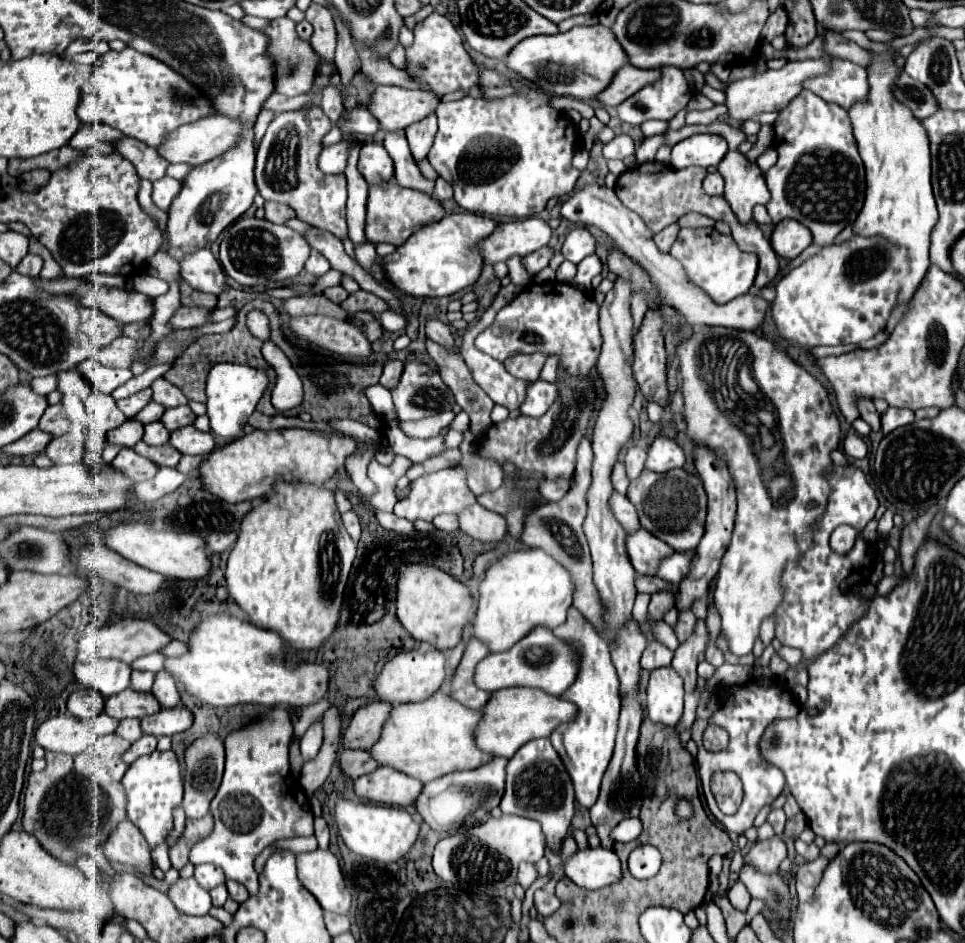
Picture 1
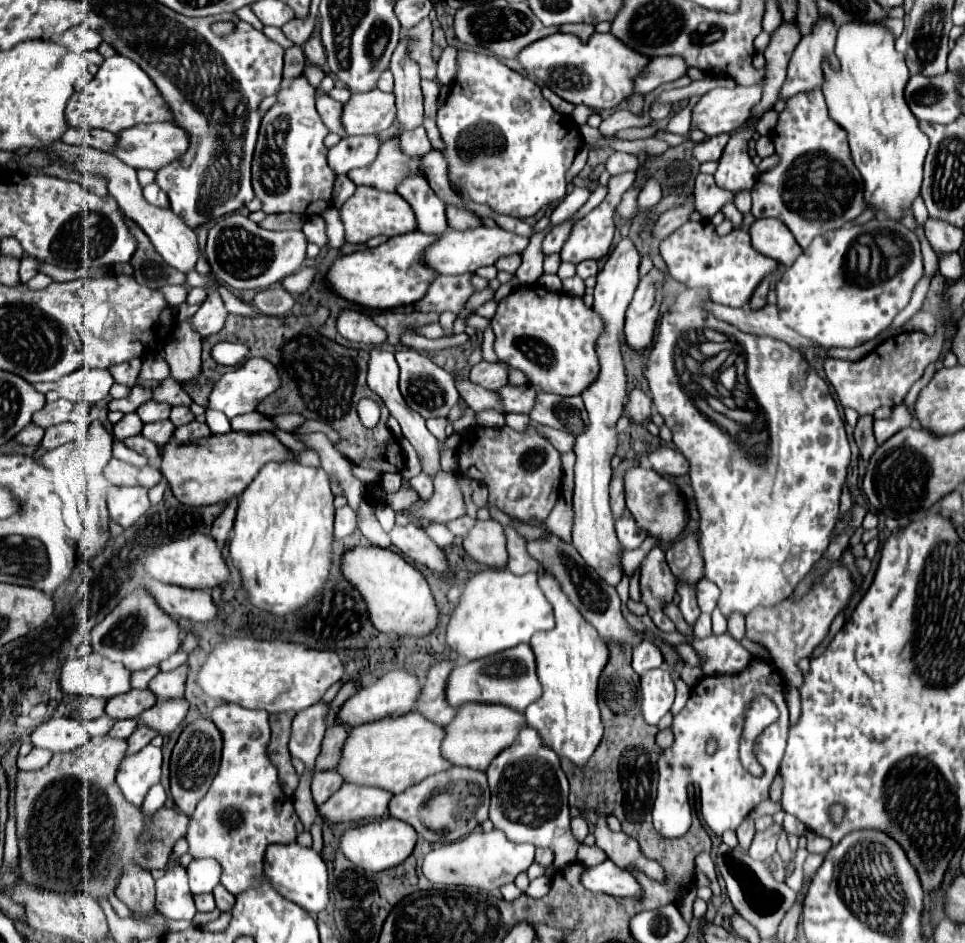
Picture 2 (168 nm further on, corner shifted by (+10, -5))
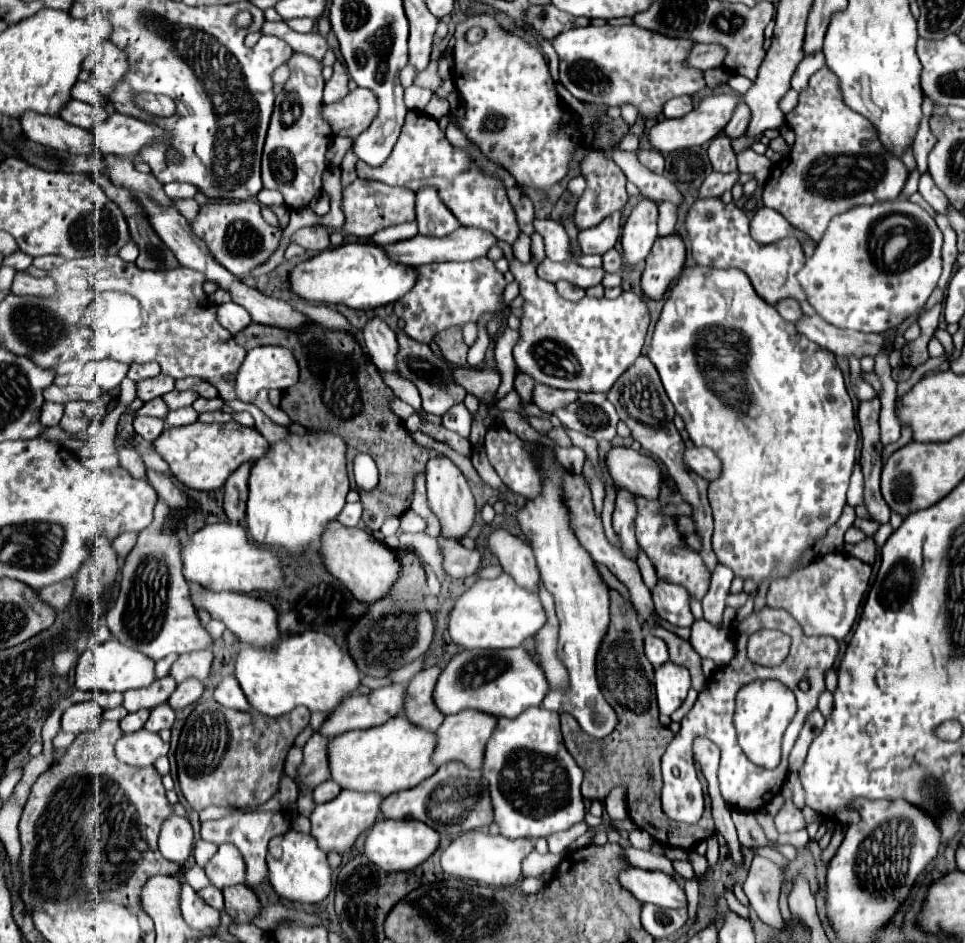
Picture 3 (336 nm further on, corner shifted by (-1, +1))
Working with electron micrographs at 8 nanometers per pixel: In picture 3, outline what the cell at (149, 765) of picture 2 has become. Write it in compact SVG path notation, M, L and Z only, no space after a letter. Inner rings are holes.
M145 729L127 733L115 743L117 759L121 759L127 765L137 765L137 767L153 765L155 759L161 755L167 755L167 751L169 751L169 745L161 741L157 733L149 733Z

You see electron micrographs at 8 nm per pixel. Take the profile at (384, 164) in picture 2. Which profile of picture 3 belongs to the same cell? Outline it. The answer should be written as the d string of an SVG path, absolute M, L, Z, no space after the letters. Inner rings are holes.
M407 111L401 135L383 165L369 167L367 163L357 161L355 169L357 177L361 179L375 179L387 185L407 187L411 191L417 191L421 187L437 187L441 201L449 207L449 211L459 219L463 227L491 231L495 237L507 243L513 243L519 235L515 211L507 199L507 189L503 181L497 175L485 173L469 155L469 151L451 145L439 123L423 111Z

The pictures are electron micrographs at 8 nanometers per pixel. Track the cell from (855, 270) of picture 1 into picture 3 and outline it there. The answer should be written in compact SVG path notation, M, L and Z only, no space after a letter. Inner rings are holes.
M911 201L853 207L831 219L813 257L797 273L807 301L831 325L863 333L885 333L919 311L943 271L943 235L935 219Z

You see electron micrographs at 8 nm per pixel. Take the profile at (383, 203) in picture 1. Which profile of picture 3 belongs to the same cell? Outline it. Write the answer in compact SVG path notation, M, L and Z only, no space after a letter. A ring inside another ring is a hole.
M355 179L347 187L343 187L341 209L345 215L345 223L341 229L347 235L357 235L357 237L369 239L373 233L387 229L391 225L415 221L415 193L405 187L389 187L379 181Z

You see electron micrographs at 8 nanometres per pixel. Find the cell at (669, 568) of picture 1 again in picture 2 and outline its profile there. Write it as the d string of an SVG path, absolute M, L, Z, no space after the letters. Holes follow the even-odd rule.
M700 579L696 583L696 597L698 597L698 607L702 613L712 613L714 607L716 607L716 601L718 601L718 595L720 595L720 589L710 583L708 579Z

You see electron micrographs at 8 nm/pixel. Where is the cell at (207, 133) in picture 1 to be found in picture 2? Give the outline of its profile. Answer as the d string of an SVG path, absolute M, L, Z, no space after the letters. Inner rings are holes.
M148 123L118 133L118 149L114 151L114 155L134 169L158 171L162 169L162 165L170 165L170 161L178 161L178 157L186 153L188 145L190 145L190 135L176 123Z

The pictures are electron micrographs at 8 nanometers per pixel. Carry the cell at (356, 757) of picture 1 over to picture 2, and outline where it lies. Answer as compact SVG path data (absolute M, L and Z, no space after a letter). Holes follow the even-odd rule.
M316 771L312 779L312 797L316 805L322 805L328 801L328 797L344 785L344 777L338 771Z

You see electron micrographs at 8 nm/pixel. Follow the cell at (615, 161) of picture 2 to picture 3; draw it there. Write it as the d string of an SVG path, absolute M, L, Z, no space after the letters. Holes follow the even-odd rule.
M655 149L639 151L639 161L641 161L647 169L651 169L653 173L663 173L663 169L665 169L665 159L663 159L663 155L661 155L659 151L655 151Z

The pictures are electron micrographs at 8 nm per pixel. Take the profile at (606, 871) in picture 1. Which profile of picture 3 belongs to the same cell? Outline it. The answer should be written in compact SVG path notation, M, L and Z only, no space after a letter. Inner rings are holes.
M625 867L619 881L629 889L641 903L653 903L661 907L687 907L685 889L669 875L661 871L645 871L639 867Z

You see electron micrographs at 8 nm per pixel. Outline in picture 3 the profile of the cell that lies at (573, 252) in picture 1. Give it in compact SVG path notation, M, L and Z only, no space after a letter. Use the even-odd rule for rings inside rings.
M613 213L607 219L603 219L599 225L591 227L591 229L583 229L579 233L579 245L583 249L585 255L603 255L605 251L609 251L611 247L617 245L619 239L619 225L621 213Z

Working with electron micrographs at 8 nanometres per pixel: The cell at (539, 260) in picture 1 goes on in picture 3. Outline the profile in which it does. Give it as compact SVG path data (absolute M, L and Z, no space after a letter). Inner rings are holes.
M591 149L587 153L587 157L581 161L581 175L585 177L587 181L587 189L585 193L581 195L581 199L577 201L577 209L575 209L575 223L579 229L589 229L589 227L595 227L599 225L607 215L615 213L615 211L621 211L629 199L627 195L627 189L625 189L625 175L623 171L613 163L613 159L607 159L603 151L597 151L597 149Z

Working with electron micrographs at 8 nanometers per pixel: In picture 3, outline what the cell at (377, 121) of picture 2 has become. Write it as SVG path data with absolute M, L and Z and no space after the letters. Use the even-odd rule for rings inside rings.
M357 87L337 103L323 103L321 115L329 121L333 135L355 139L371 125L377 109L377 97L369 89Z

